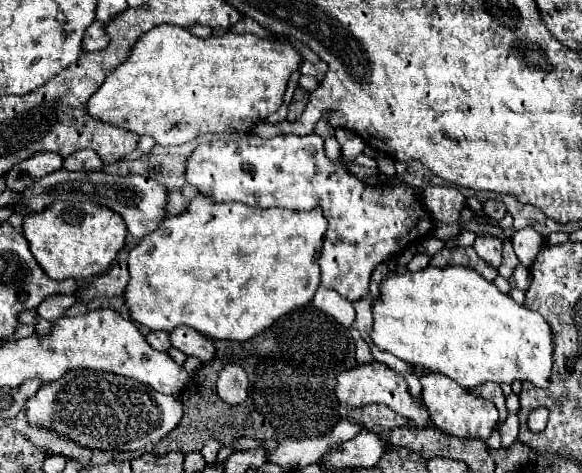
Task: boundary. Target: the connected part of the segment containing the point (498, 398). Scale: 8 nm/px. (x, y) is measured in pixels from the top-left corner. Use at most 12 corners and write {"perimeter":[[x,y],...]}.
{"perimeter":[[493,382],[477,386],[471,394],[491,400],[499,410],[499,424],[505,422],[507,408],[501,386]]}

